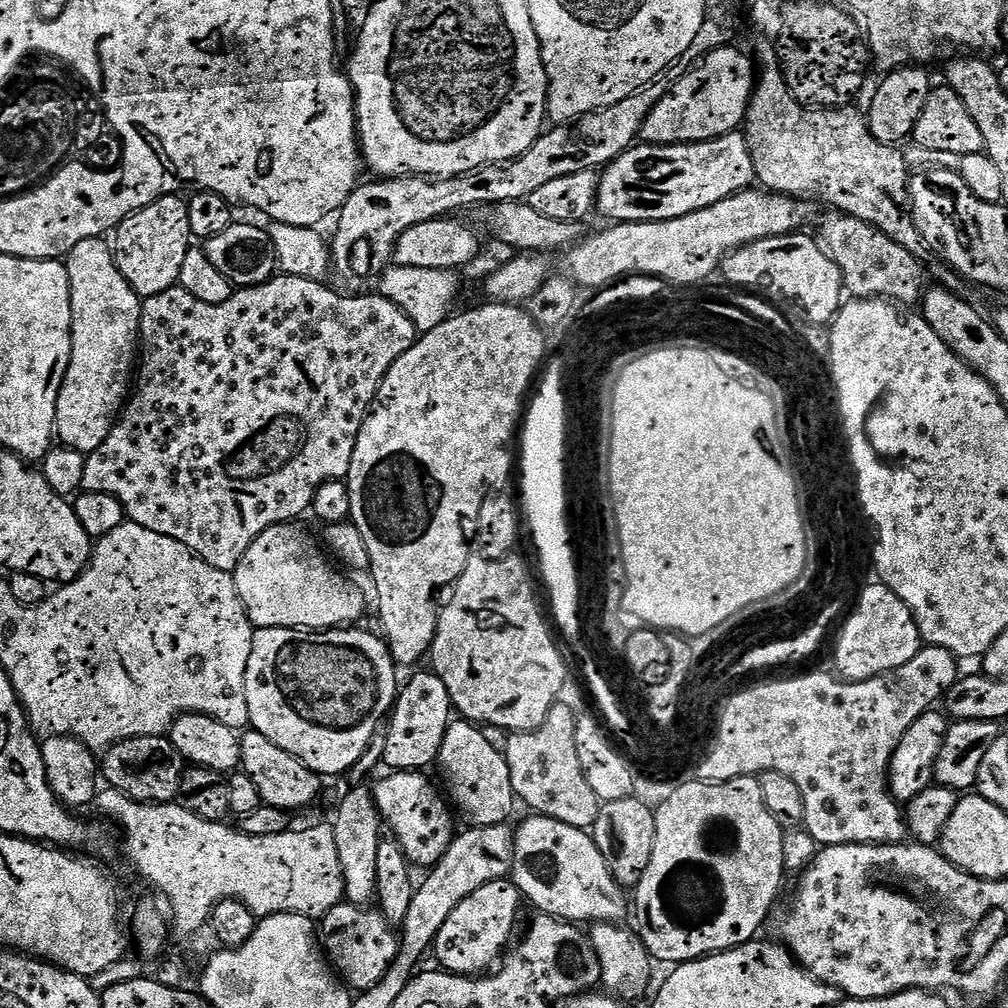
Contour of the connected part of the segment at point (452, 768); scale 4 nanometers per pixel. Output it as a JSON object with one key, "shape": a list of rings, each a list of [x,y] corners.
{"shape":[[[456,718],[448,725],[446,738],[442,738],[439,768],[440,776],[444,779],[443,787],[446,792],[448,787],[447,795],[451,803],[468,815],[469,825],[481,828],[503,824],[509,819],[507,816],[511,814],[514,805],[510,766],[503,752],[494,750],[494,746],[486,742],[483,731],[475,723]]]}

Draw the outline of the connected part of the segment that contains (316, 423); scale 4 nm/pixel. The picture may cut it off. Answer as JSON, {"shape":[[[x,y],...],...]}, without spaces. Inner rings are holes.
{"shape":[[[277,274],[271,280],[265,282],[265,284],[233,291],[232,296],[226,298],[226,302],[218,302],[217,304],[198,302],[198,298],[194,298],[194,294],[190,294],[186,289],[179,286],[166,290],[162,294],[154,294],[147,297],[140,305],[140,349],[138,352],[138,371],[134,376],[134,391],[131,393],[130,399],[125,403],[118,417],[118,423],[110,430],[106,442],[102,442],[102,446],[98,446],[98,450],[87,453],[86,474],[82,474],[83,491],[101,492],[102,494],[110,494],[114,498],[118,498],[118,502],[122,502],[124,507],[125,517],[131,523],[138,526],[146,526],[146,530],[154,530],[154,534],[166,534],[166,538],[174,538],[174,542],[182,542],[182,546],[186,546],[195,556],[202,558],[210,566],[214,566],[223,572],[231,573],[235,573],[238,562],[242,562],[242,554],[246,554],[246,550],[250,550],[254,538],[258,538],[258,534],[262,534],[262,530],[266,530],[275,524],[287,524],[295,521],[297,519],[295,516],[300,516],[303,512],[307,513],[311,509],[312,499],[318,490],[318,486],[322,486],[331,480],[344,480],[347,477],[350,470],[350,462],[354,458],[354,446],[358,442],[358,434],[362,430],[364,419],[368,416],[369,410],[372,409],[373,402],[376,401],[376,395],[382,386],[382,378],[386,378],[390,366],[394,366],[394,362],[398,362],[398,358],[402,358],[402,354],[406,354],[406,350],[410,350],[410,346],[414,346],[418,339],[418,333],[412,319],[394,302],[390,302],[385,298],[385,296],[379,294],[373,294],[373,296],[348,294],[352,296],[343,296],[342,293],[335,292],[332,288],[327,288],[328,286],[327,283],[311,280],[310,278]]]}

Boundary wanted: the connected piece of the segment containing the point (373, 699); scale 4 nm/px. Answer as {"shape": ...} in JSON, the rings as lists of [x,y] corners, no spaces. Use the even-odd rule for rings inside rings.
{"shape":[[[345,626],[342,628],[326,628],[323,630],[305,630],[303,628],[258,628],[252,634],[252,649],[250,650],[250,662],[246,662],[246,706],[248,707],[248,722],[251,731],[258,734],[266,734],[274,746],[286,750],[294,758],[298,758],[321,778],[336,776],[347,768],[352,768],[364,756],[364,751],[372,744],[376,731],[381,731],[386,717],[391,713],[392,706],[398,695],[398,683],[396,684],[396,672],[398,666],[392,661],[392,655],[387,643],[379,635],[367,632],[361,626]]]}

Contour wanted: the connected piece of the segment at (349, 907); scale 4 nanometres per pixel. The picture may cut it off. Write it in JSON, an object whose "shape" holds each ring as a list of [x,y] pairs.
{"shape":[[[341,903],[337,911],[320,917],[318,939],[328,963],[338,973],[341,981],[357,993],[373,988],[396,961],[397,933],[386,917],[372,906]]]}

